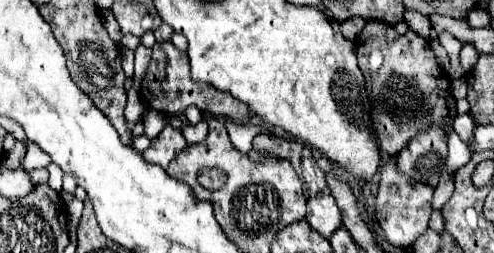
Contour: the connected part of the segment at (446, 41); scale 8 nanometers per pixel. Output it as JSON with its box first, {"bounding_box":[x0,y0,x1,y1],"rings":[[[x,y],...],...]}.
{"bounding_box":[439,32,463,77],"rings":[[[441,32],[441,34],[439,34],[439,42],[441,42],[441,46],[447,50],[447,54],[449,54],[451,61],[449,75],[453,77],[458,76],[458,73],[462,73],[462,67],[459,66],[459,52],[461,52],[461,46],[463,46],[463,44],[461,44],[457,38],[449,36],[449,32]]]}

